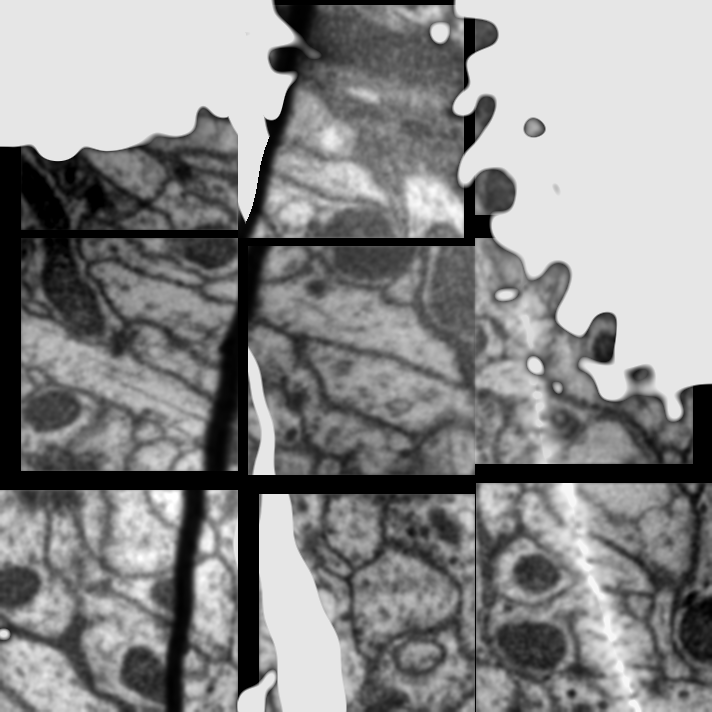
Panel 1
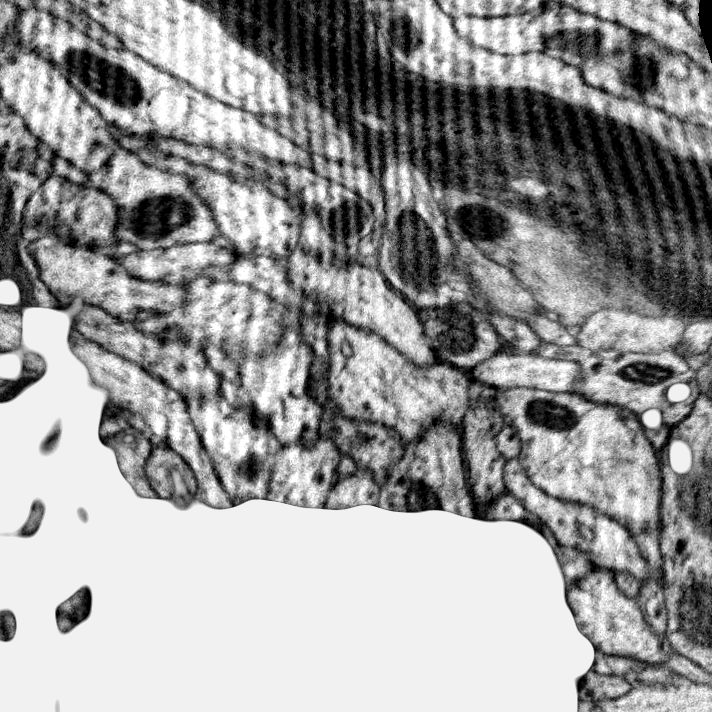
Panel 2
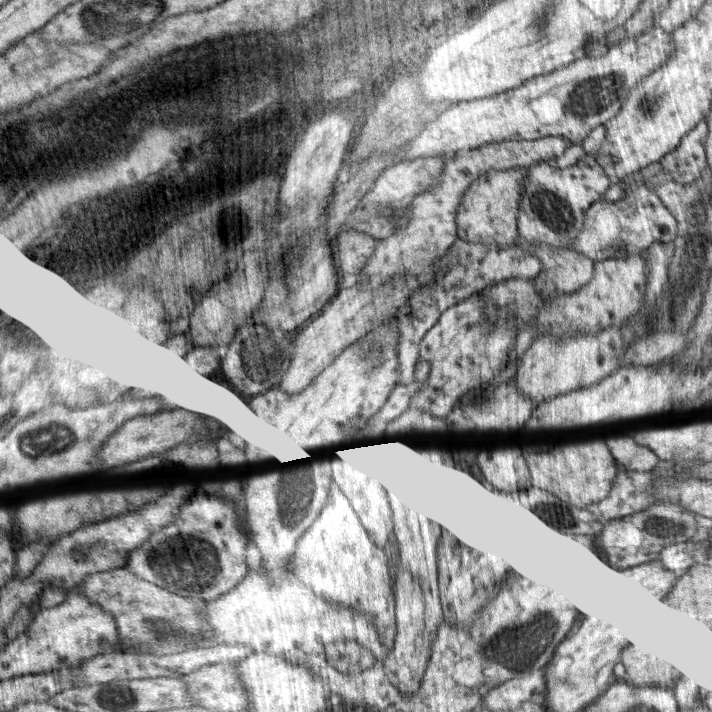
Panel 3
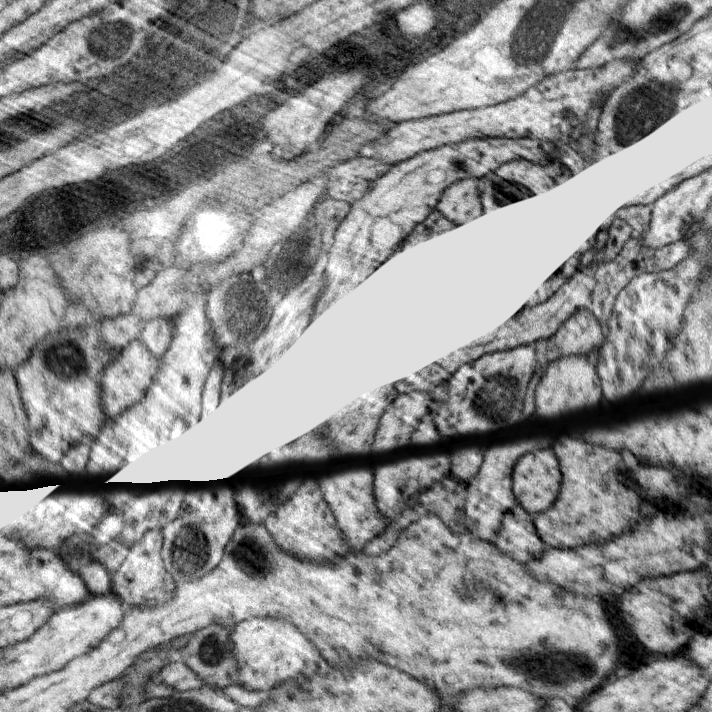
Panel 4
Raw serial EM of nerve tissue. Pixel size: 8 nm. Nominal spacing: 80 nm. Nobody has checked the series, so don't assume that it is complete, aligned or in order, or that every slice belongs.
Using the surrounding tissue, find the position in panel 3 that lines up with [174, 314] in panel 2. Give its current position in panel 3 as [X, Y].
[550, 319]

